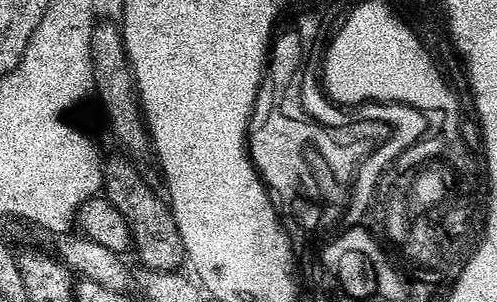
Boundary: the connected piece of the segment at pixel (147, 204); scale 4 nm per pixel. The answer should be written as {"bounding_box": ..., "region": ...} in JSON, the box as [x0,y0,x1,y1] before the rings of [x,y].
{"bounding_box":[102,155,185,272],"region":[[[123,155],[108,156],[106,160],[103,161],[102,196],[107,197],[109,203],[113,203],[113,207],[117,207],[117,211],[121,211],[121,215],[126,219],[127,224],[131,226],[134,245],[133,253],[139,256],[139,265],[142,266],[142,268],[156,269],[159,272],[178,270],[180,268],[179,264],[184,264],[185,254],[183,252],[183,244],[181,243],[181,235],[177,231],[175,216],[171,214],[171,206],[160,194],[159,198],[158,195],[147,186],[146,179],[139,174],[139,169],[134,164],[138,165],[134,160],[128,159]]]}

